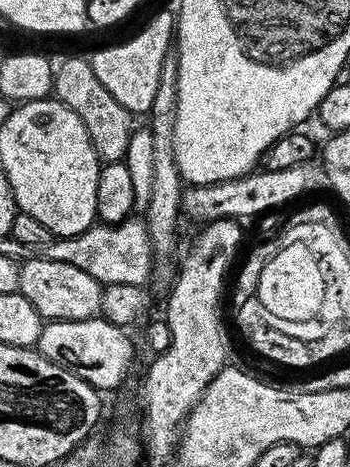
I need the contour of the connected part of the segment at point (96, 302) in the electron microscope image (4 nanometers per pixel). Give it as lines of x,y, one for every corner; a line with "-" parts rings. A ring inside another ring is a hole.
31,255
20,264
18,292
36,307
43,319
51,321
79,321
99,316
102,307
103,286
92,275
72,267
72,263
53,261
41,255

